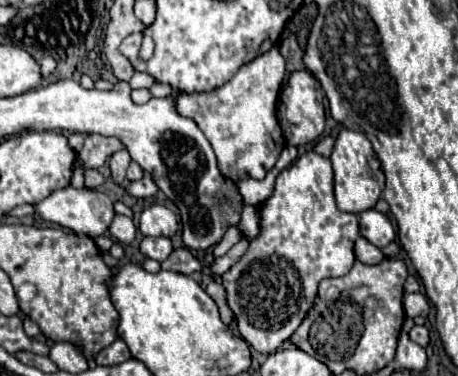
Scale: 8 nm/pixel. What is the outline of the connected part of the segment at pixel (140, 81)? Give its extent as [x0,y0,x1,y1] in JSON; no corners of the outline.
[129,73,155,89]

